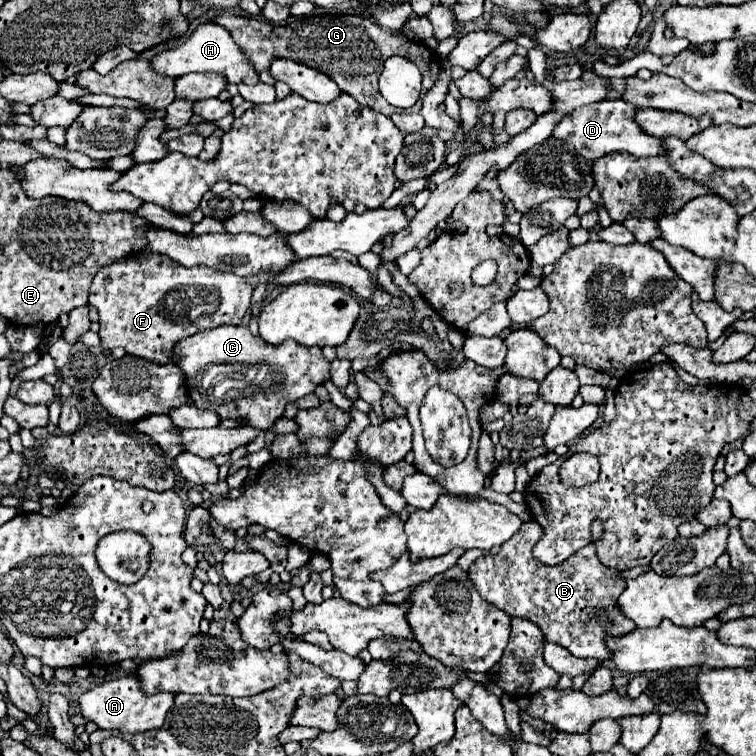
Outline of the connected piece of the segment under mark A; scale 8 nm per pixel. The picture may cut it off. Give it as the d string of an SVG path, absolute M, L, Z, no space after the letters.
M115 677L107 679L89 691L85 691L79 697L79 713L87 719L97 723L99 729L107 731L119 731L119 733L139 733L139 731L151 731L163 725L167 711L173 705L173 693L155 693L145 695L139 689L139 683L135 677Z

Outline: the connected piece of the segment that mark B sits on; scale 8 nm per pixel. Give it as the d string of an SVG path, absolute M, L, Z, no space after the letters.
M531 519L521 525L521 529L507 541L513 543L513 559L499 555L489 555L477 559L469 577L475 583L479 595L505 611L509 617L521 617L535 623L547 641L565 647L575 657L595 657L605 661L611 651L605 647L605 635L619 637L635 629L635 623L621 617L617 609L617 597L625 589L625 581L617 579L617 571L599 563L595 553L595 541L601 537L603 525L593 521L591 543L583 551L573 553L559 565L545 565L533 557L533 543L541 539L541 527Z

